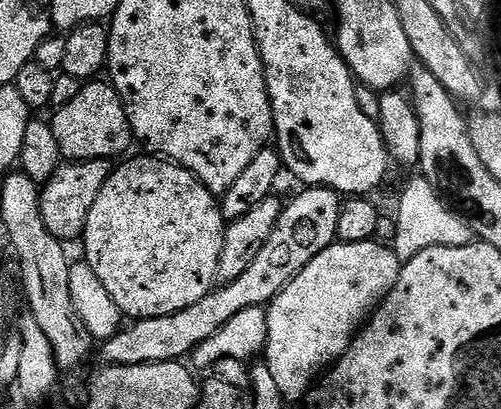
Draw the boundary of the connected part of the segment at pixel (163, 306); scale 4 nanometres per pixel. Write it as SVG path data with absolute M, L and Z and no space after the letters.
M152 154L143 155L138 157L137 160L128 160L125 164L117 163L113 167L112 172L108 175L106 186L102 186L97 200L94 201L94 206L90 210L90 218L86 218L86 226L82 237L82 245L84 244L83 259L94 270L94 274L98 274L102 286L106 286L110 298L114 298L114 302L119 306L121 313L125 317L132 316L128 318L133 321L178 314L178 310L186 310L186 306L194 306L194 302L206 298L208 293L213 291L214 285L217 283L218 258L222 254L224 229L226 227L226 221L220 212L217 197L198 177L190 174L180 165L172 163L171 160L157 158Z

